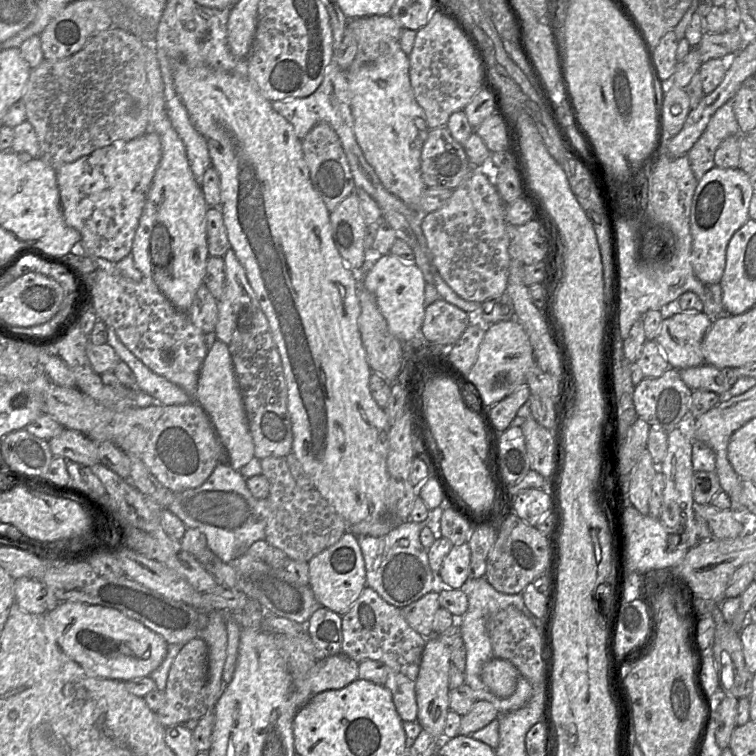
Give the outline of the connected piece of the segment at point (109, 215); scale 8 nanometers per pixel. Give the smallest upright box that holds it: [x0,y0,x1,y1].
[56,132,161,264]

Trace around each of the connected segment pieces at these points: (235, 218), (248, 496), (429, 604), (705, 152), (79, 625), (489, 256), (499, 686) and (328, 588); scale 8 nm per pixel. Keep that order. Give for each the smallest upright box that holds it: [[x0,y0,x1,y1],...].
[[173,64,390,525],[167,456,269,563],[400,587,439,639],[687,99,740,181],[46,601,168,681],[422,155,508,303],[481,657,520,698],[308,531,366,614]]

